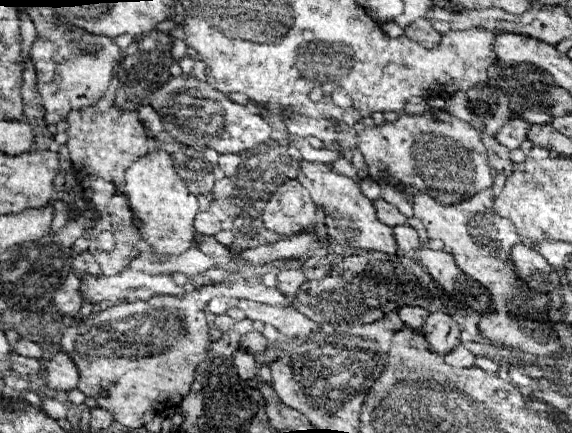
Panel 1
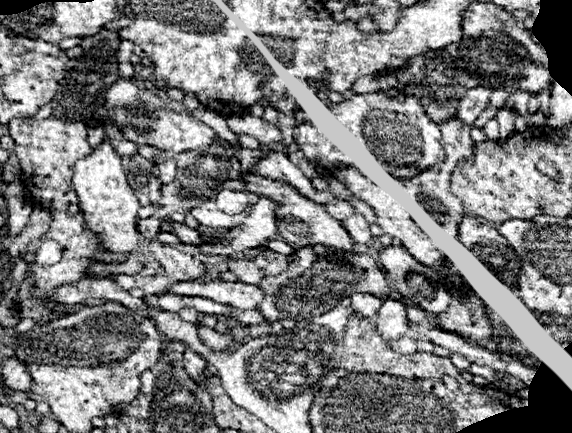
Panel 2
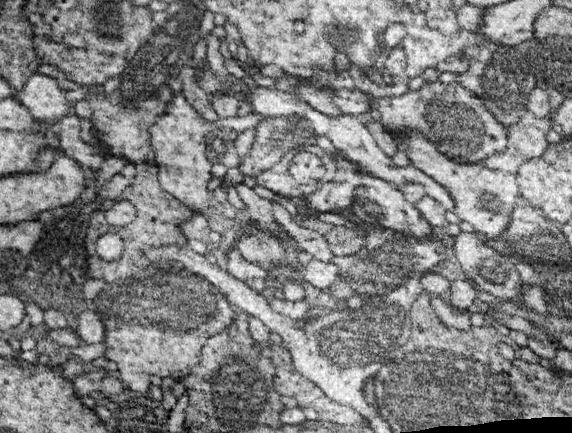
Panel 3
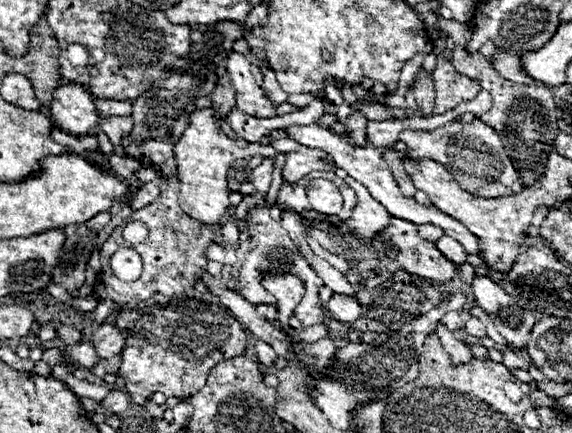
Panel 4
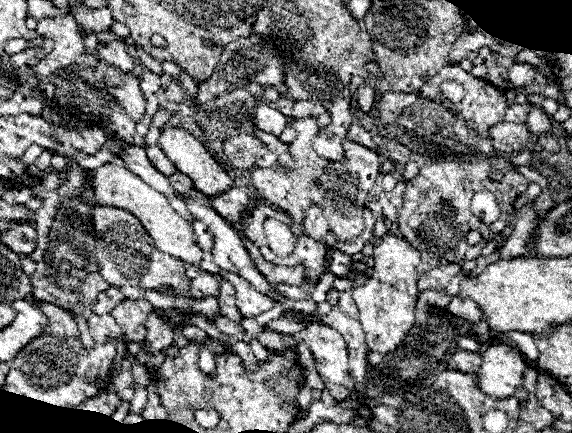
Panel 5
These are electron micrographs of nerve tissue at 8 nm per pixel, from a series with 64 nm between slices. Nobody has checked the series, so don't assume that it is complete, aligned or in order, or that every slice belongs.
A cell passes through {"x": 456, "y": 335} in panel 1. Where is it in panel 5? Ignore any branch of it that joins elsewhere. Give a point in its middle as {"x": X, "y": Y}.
{"x": 150, "y": 82}

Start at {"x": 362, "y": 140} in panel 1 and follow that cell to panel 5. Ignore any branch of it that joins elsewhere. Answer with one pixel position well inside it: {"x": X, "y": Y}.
{"x": 124, "y": 253}

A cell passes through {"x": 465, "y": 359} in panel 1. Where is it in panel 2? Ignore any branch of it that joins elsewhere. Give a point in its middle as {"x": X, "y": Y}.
{"x": 406, "y": 346}

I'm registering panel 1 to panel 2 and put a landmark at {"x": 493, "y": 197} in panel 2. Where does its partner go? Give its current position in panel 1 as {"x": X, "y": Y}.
{"x": 539, "y": 218}

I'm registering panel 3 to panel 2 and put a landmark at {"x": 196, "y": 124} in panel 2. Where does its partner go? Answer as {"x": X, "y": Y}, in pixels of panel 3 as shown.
{"x": 276, "y": 92}

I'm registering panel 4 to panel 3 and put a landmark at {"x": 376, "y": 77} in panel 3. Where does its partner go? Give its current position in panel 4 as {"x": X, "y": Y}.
{"x": 401, "y": 112}

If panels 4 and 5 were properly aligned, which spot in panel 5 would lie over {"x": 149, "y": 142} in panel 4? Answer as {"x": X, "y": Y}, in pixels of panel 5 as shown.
{"x": 440, "y": 323}

